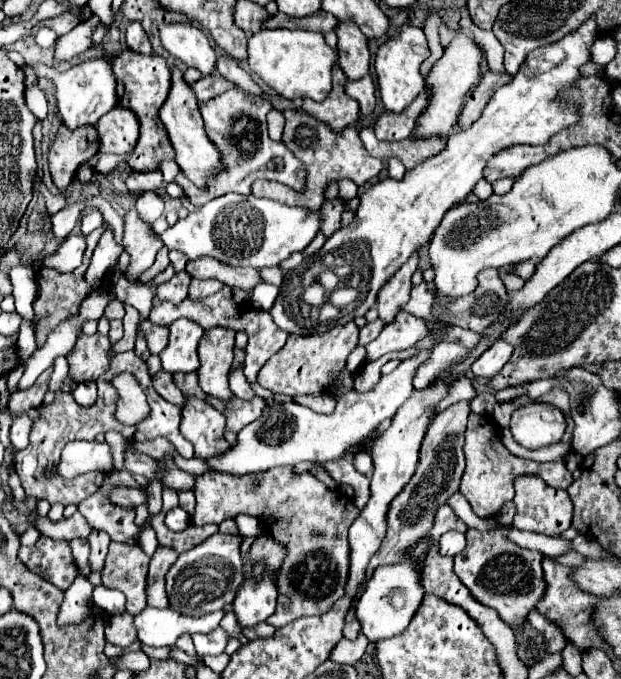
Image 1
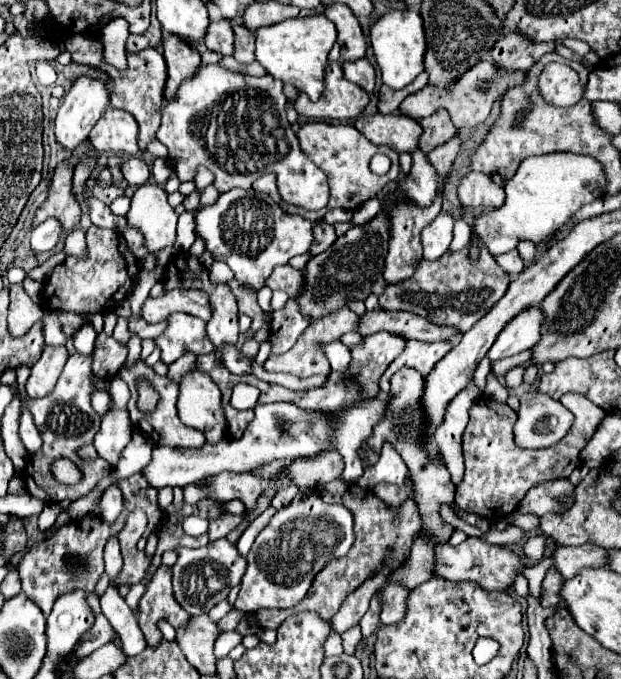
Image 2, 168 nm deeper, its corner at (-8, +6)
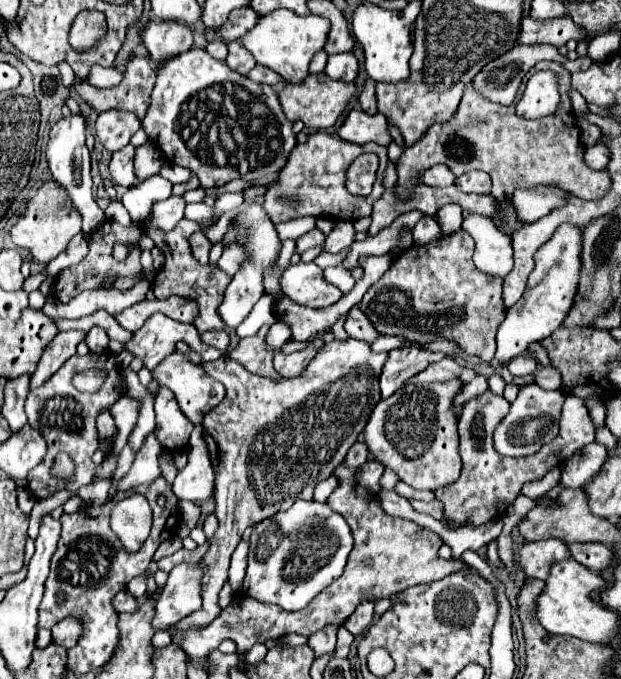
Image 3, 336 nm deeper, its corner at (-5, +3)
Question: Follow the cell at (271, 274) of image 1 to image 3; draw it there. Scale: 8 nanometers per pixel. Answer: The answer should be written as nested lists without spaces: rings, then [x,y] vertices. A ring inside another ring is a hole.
[[[345,248],[337,254],[327,253],[327,251],[323,251],[323,253],[319,255],[319,263],[321,263],[319,267],[321,267],[321,269],[325,269],[325,267],[335,267],[341,265],[348,252],[349,248]]]

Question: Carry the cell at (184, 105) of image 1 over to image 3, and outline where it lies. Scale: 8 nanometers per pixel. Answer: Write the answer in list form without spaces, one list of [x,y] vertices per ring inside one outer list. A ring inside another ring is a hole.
[[[149,19],[149,23],[141,31],[141,39],[153,63],[163,61],[165,57],[175,57],[179,53],[185,53],[193,45],[191,29],[177,21]]]

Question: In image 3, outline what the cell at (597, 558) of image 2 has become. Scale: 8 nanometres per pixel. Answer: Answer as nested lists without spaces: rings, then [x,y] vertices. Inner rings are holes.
[[[541,539],[541,541],[527,541],[519,547],[517,565],[527,577],[545,579],[553,563],[569,559],[569,549],[559,539]]]

